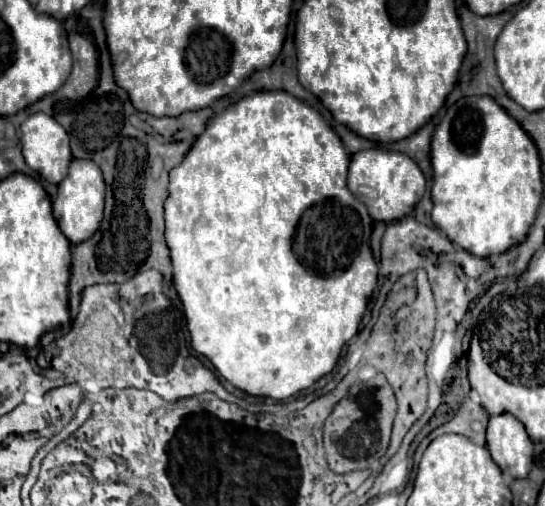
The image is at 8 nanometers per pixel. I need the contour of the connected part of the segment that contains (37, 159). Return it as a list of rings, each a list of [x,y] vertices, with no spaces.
[[[35,113],[21,123],[21,148],[25,163],[37,171],[45,181],[59,183],[67,175],[71,163],[70,137],[67,131],[45,113]]]

